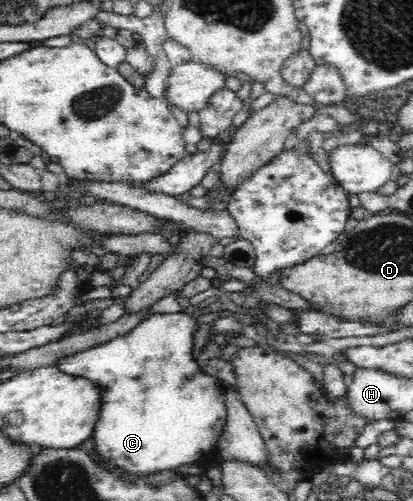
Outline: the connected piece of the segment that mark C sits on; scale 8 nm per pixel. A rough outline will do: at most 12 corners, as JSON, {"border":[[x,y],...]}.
{"border":[[152,314],[57,359],[97,385],[94,451],[116,471],[214,457],[226,396],[196,319]]}

